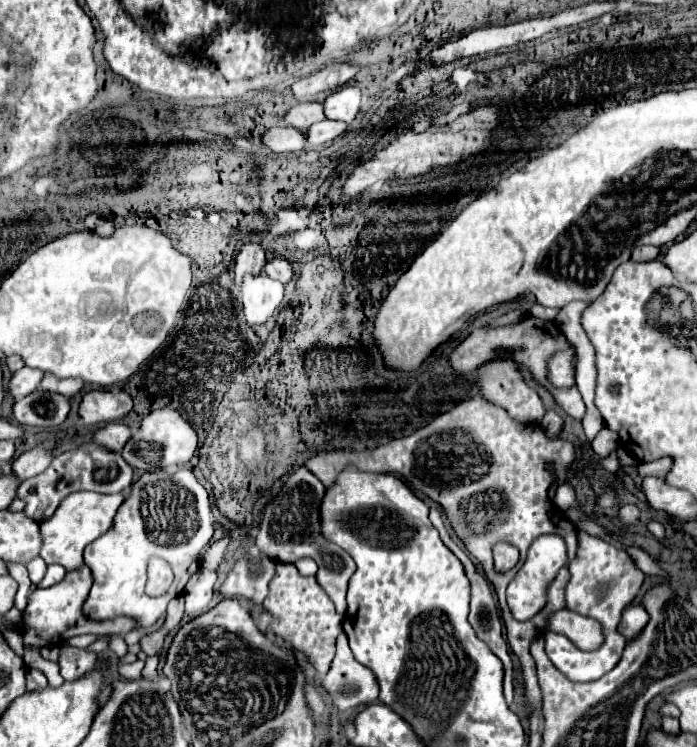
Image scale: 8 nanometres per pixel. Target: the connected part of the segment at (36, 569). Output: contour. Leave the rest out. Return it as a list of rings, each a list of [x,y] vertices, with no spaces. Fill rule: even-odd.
[[[34,557],[26,567],[28,567],[28,573],[30,573],[30,581],[34,585],[38,585],[42,581],[44,573],[46,573],[46,563],[40,557]]]

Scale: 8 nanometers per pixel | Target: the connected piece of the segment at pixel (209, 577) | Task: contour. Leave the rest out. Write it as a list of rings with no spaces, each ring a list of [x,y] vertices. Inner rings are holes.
[[[198,571],[184,589],[186,599],[186,617],[194,619],[206,613],[210,607],[210,599],[214,595],[216,585],[216,573],[214,571]]]

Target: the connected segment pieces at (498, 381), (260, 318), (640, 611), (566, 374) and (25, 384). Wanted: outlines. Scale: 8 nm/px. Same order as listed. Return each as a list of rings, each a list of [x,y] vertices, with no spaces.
[[[494,359],[494,361],[488,361],[486,365],[478,367],[476,371],[476,389],[480,389],[482,397],[488,401],[488,403],[494,403],[502,409],[506,409],[510,413],[510,417],[514,417],[516,421],[522,421],[522,423],[536,423],[540,425],[542,417],[544,417],[544,405],[542,405],[542,399],[540,395],[524,381],[524,377],[520,375],[520,369],[518,369],[518,363],[516,361],[510,361],[510,359]]]
[[[246,275],[242,283],[242,303],[244,315],[250,325],[274,325],[278,313],[282,311],[284,285],[262,275]]]
[[[628,605],[624,611],[622,611],[622,619],[620,619],[620,633],[626,637],[626,639],[632,639],[638,635],[638,629],[644,629],[644,625],[648,623],[648,613],[642,605]]]
[[[568,343],[566,349],[560,349],[558,353],[548,357],[548,381],[556,389],[570,389],[574,387],[574,371],[572,361],[576,355],[576,347]]]
[[[22,367],[18,373],[12,375],[10,383],[8,383],[8,393],[14,397],[14,399],[22,399],[26,397],[28,393],[32,393],[40,381],[42,381],[42,371],[40,369],[30,369],[30,367]]]

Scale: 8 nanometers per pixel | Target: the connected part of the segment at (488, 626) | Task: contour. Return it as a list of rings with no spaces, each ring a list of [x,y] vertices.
[[[430,507],[430,521],[432,521],[432,525],[440,531],[440,539],[444,541],[444,545],[446,545],[446,547],[462,561],[462,565],[464,565],[466,577],[470,579],[470,585],[472,585],[472,601],[470,601],[468,621],[470,621],[470,625],[474,627],[476,635],[478,635],[482,641],[486,641],[486,645],[492,649],[492,653],[502,661],[502,665],[504,665],[504,695],[506,695],[506,701],[512,703],[512,697],[514,697],[514,687],[512,687],[512,661],[510,661],[508,651],[506,651],[508,645],[506,645],[506,641],[502,639],[502,623],[500,623],[500,615],[498,615],[498,605],[496,605],[496,601],[494,601],[494,597],[492,597],[490,583],[486,581],[486,577],[478,575],[476,565],[470,561],[470,557],[466,555],[466,551],[462,551],[462,549],[454,543],[454,539],[450,537],[450,533],[448,533],[448,529],[446,529],[446,523],[444,523],[444,517],[442,517],[442,513],[440,513],[438,507]]]

